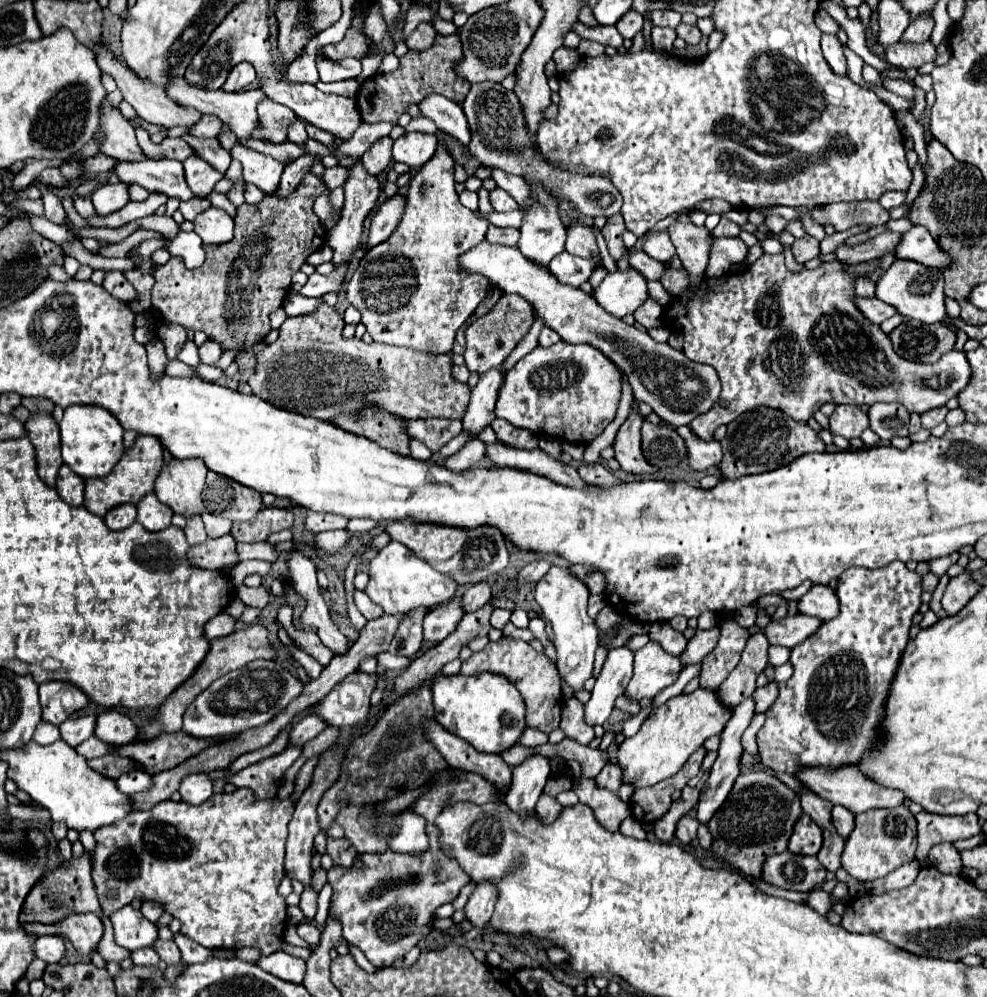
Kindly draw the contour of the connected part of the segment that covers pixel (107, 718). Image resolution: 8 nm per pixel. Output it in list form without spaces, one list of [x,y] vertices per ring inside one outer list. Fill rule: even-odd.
[[[105,711],[97,717],[95,737],[99,737],[101,741],[105,741],[109,745],[133,743],[133,739],[137,739],[137,733],[139,731],[137,731],[135,723],[117,711]]]

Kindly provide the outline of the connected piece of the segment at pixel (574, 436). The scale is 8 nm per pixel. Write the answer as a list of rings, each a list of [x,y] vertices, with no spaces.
[[[559,341],[551,347],[535,347],[529,355],[525,355],[517,365],[507,371],[505,385],[499,389],[499,399],[495,407],[495,415],[509,421],[513,427],[529,429],[537,435],[557,437],[569,443],[587,445],[595,437],[603,433],[603,429],[615,419],[621,401],[621,373],[611,359],[607,359],[599,349],[591,345],[571,345]]]

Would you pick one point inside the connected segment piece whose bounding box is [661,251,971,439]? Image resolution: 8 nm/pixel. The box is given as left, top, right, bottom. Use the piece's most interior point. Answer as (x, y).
(753, 327)

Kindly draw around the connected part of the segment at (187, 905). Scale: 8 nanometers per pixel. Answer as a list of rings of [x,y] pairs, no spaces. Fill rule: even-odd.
[[[237,789],[235,793],[219,793],[219,795],[211,795],[211,799],[207,799],[207,803],[199,805],[199,807],[191,807],[183,801],[175,803],[175,801],[163,801],[157,803],[155,807],[147,809],[147,811],[131,811],[127,817],[123,817],[119,823],[113,823],[111,827],[101,827],[99,831],[95,831],[95,839],[97,839],[97,849],[95,849],[95,867],[91,871],[93,881],[95,881],[95,889],[103,907],[105,915],[111,915],[113,911],[121,909],[123,905],[129,905],[133,899],[141,899],[141,901],[155,901],[163,907],[165,913],[169,913],[171,917],[181,921],[181,933],[189,939],[193,939],[195,943],[209,947],[209,949],[241,949],[241,947],[255,947],[261,951],[261,955],[271,955],[275,951],[279,951],[285,945],[283,939],[283,931],[285,931],[285,923],[287,923],[287,903],[285,897],[281,897],[277,893],[279,883],[285,877],[285,841],[287,841],[287,823],[291,821],[291,811],[293,811],[293,803],[291,799],[255,799],[253,793],[249,789]]]

